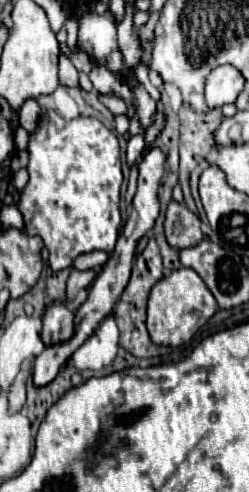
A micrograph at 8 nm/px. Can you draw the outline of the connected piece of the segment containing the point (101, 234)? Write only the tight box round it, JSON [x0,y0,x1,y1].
[18,110,122,272]

